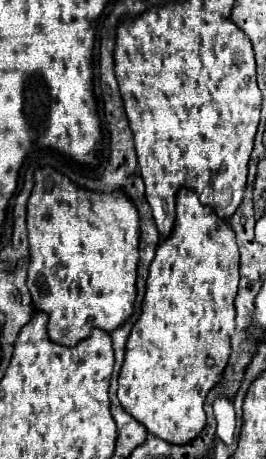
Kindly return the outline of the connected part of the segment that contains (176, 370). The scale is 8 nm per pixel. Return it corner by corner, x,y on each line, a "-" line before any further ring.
180,189
176,195
176,223
174,229
168,237
162,237
158,247
156,247
156,255
152,259
150,265
150,275
146,281
146,293
144,293
144,301
142,301
142,313
138,317
138,321
134,323
128,341
126,341
126,355
124,355
124,365
120,369
120,377
118,377
118,399
124,407
126,413
130,413
136,421
140,421
148,433
170,441
170,443
184,443
190,441
192,437
196,437
196,433
200,433
200,429
206,423
206,415
204,415
204,397
206,393
220,381
220,375
230,359
230,333
234,329
234,297
236,297
236,289
238,289
238,245
236,245
236,237
234,231
230,229
228,221
220,219
210,207
202,205
198,201
198,195
192,189

